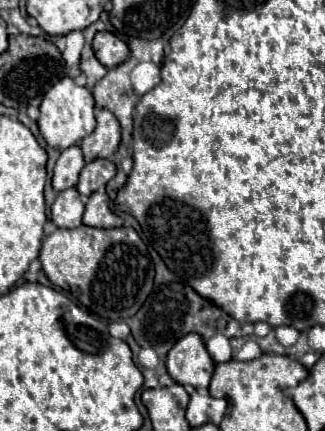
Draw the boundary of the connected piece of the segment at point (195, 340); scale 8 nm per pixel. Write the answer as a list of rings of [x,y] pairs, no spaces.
[[[189,333],[179,339],[167,353],[167,373],[181,385],[209,387],[215,363],[209,357],[203,339],[197,333]]]

